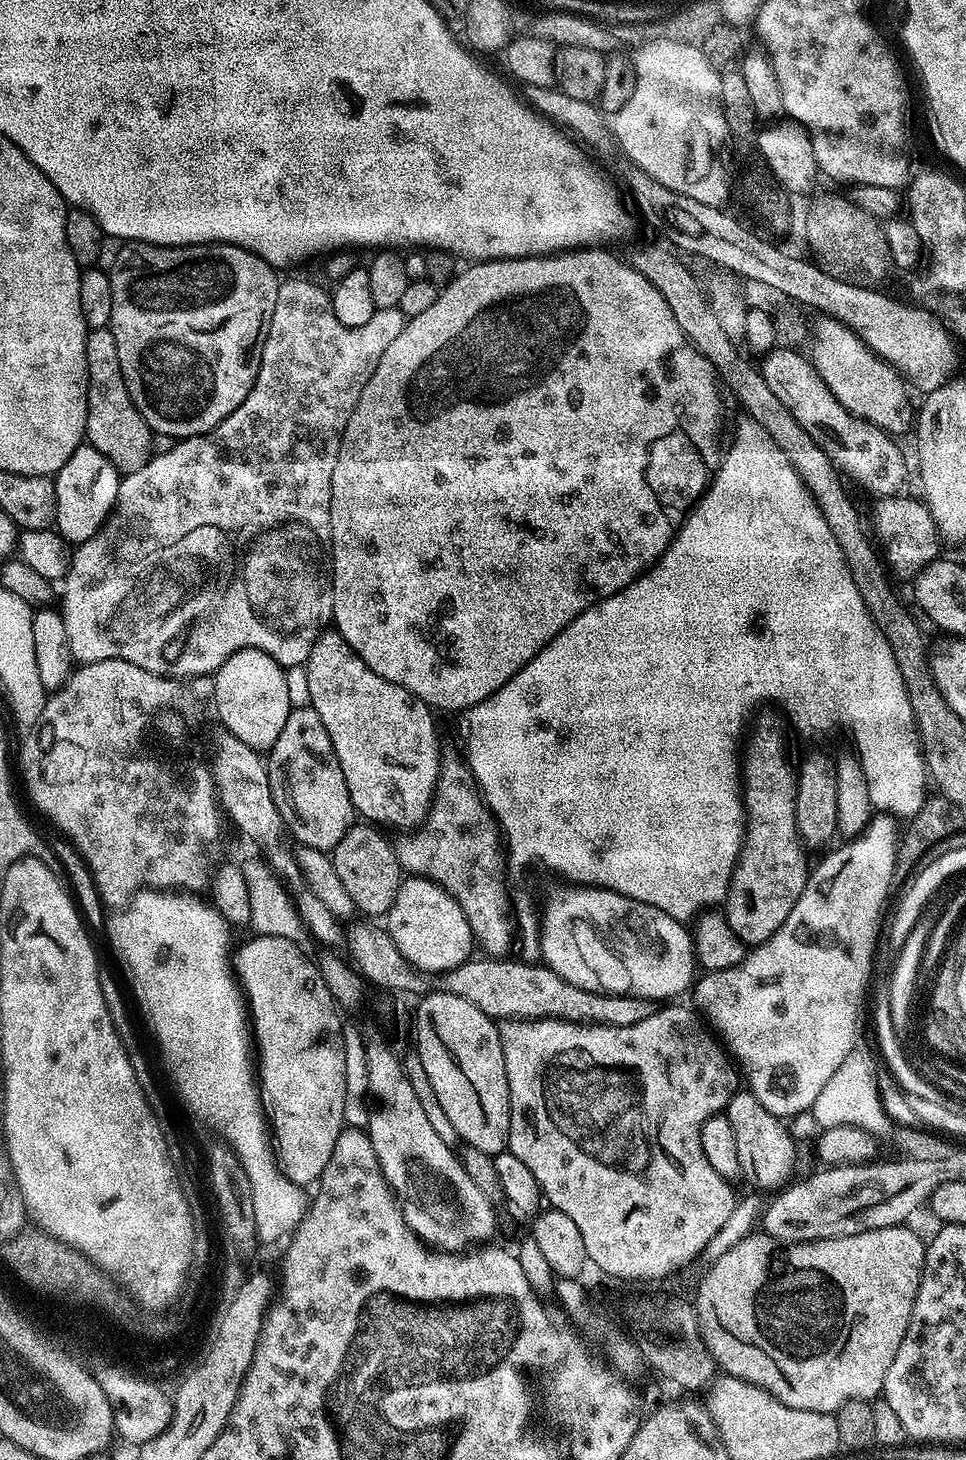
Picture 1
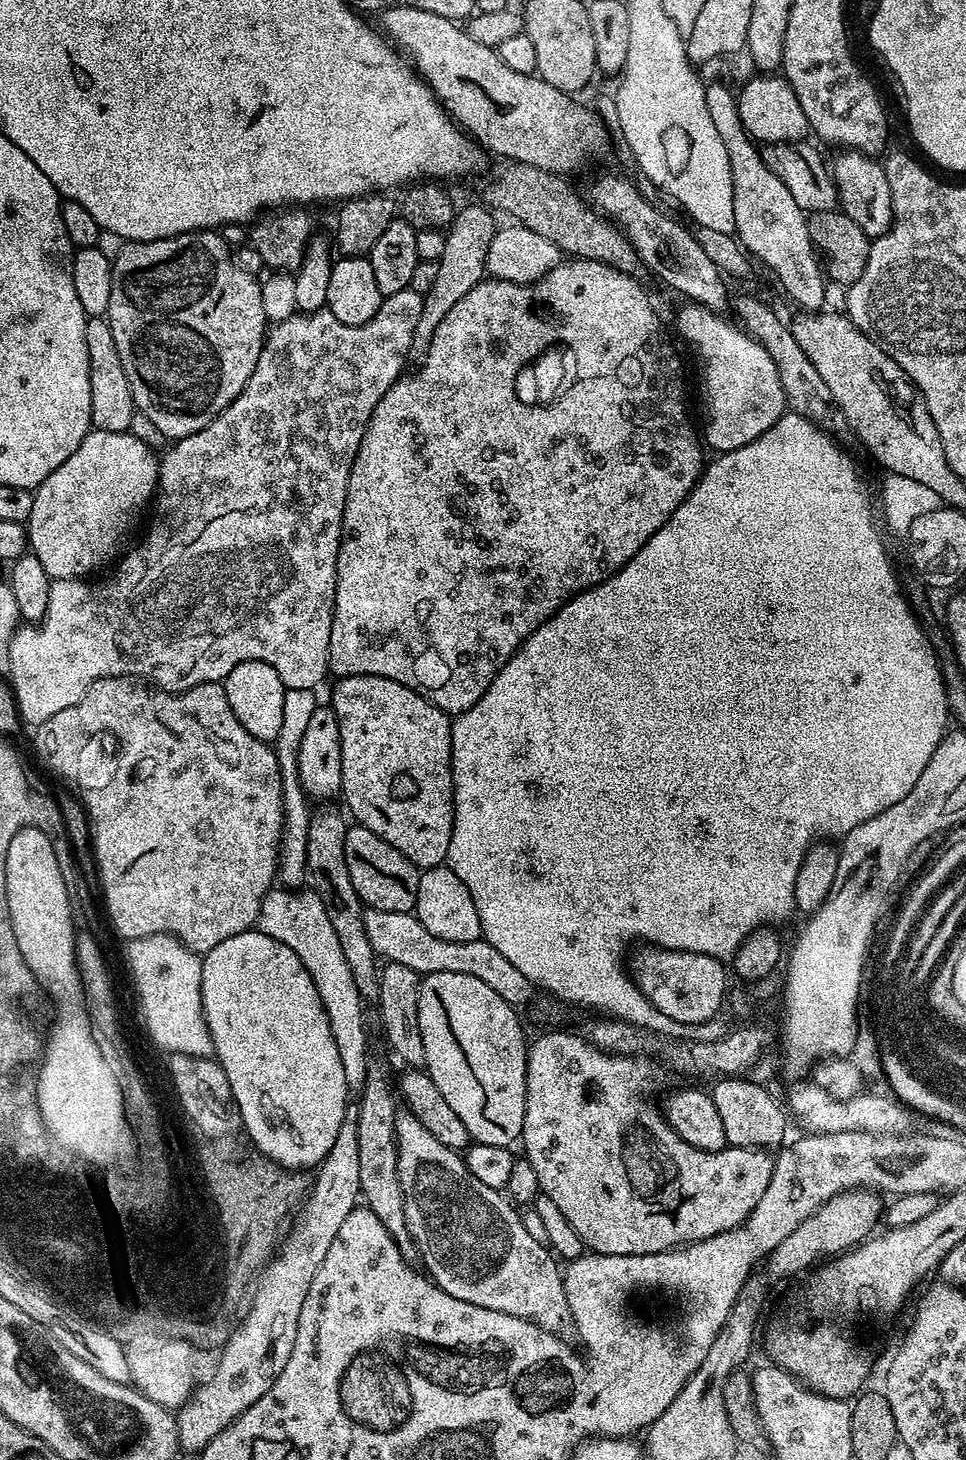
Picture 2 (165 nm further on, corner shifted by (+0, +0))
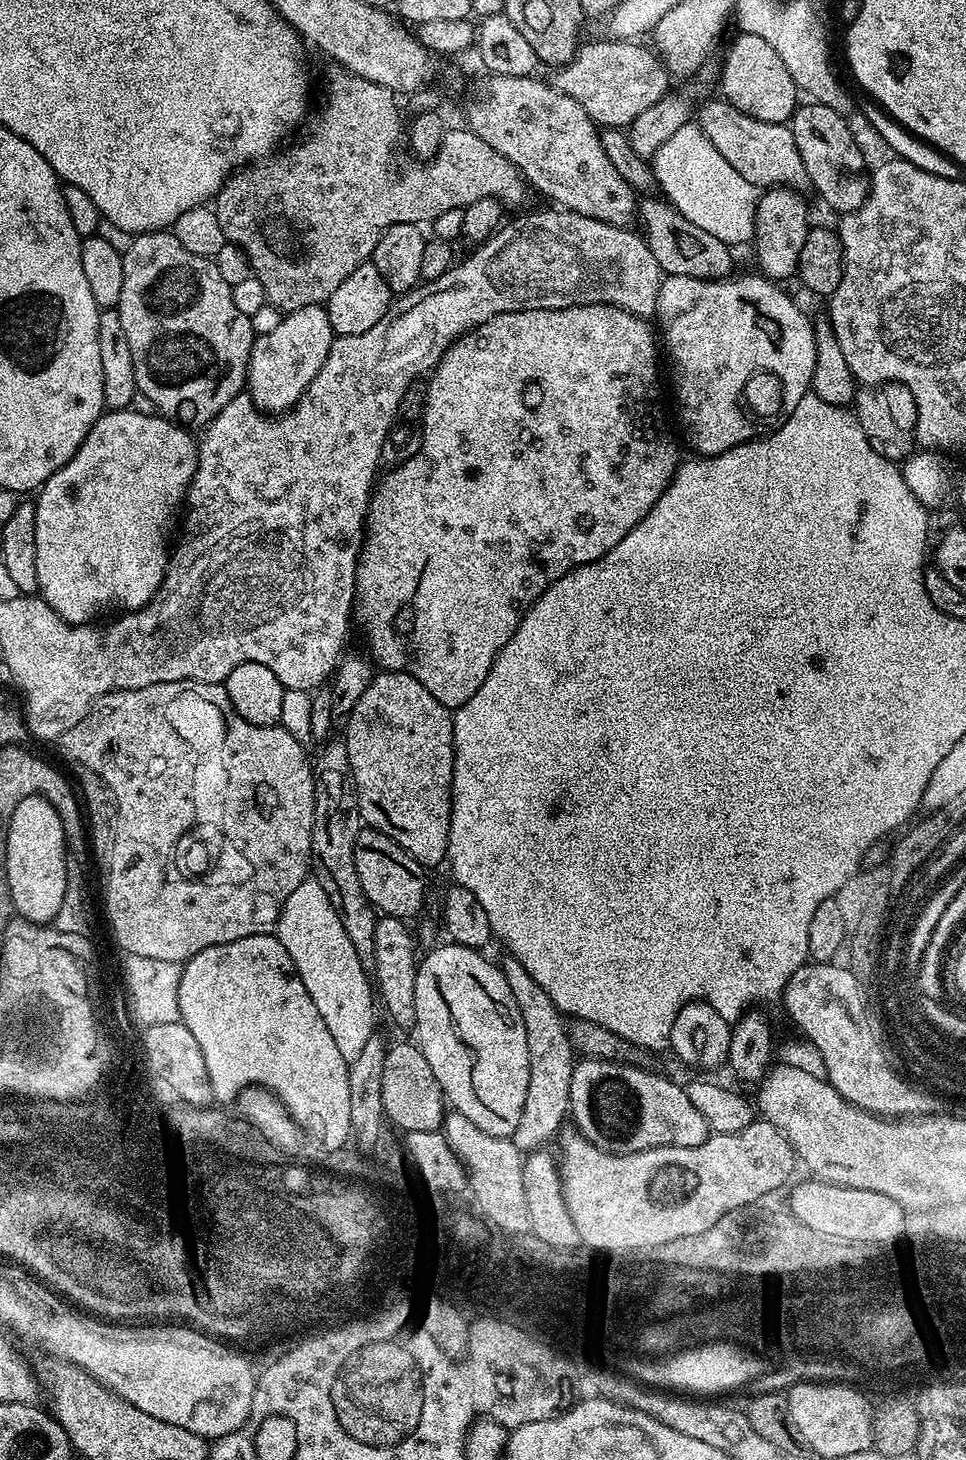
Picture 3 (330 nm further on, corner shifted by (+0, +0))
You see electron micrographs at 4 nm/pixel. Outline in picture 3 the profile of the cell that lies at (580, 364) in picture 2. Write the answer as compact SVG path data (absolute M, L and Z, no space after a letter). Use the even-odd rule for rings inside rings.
M575 304L569 308L518 310L517 312L498 314L487 320L486 323L479 324L477 328L473 328L472 331L460 337L444 351L444 357L436 363L435 368L431 369L430 377L432 376L432 381L427 381L426 384L423 423L424 445L422 450L414 458L402 462L397 468L385 471L379 477L368 502L364 544L360 550L359 562L356 564L356 604L354 612L357 622L359 620L364 628L366 642L371 652L369 652L369 655L379 667L382 667L385 671L408 673L414 678L418 678L418 682L422 682L422 686L426 686L426 690L430 690L430 694L434 694L434 698L438 698L438 702L442 702L445 708L449 710L461 708L474 694L474 690L478 690L482 686L486 674L489 673L490 666L496 660L496 653L500 652L502 646L513 636L514 630L521 624L521 619L528 612L528 607L555 580L562 578L573 568L589 564L605 556L610 549L618 546L618 542L622 542L622 538L626 538L626 534L630 534L630 530L634 530L634 526L638 526L638 522L642 522L642 518L646 518L646 514L650 514L650 510L658 502L658 498L662 496L677 468L680 467L682 455L680 456L679 450L676 449L676 440L672 437L667 422L664 421L663 410L660 409L660 392L656 389L656 344L658 348L658 336L653 325L651 323L648 325L648 323L647 319L630 314L613 304Z

